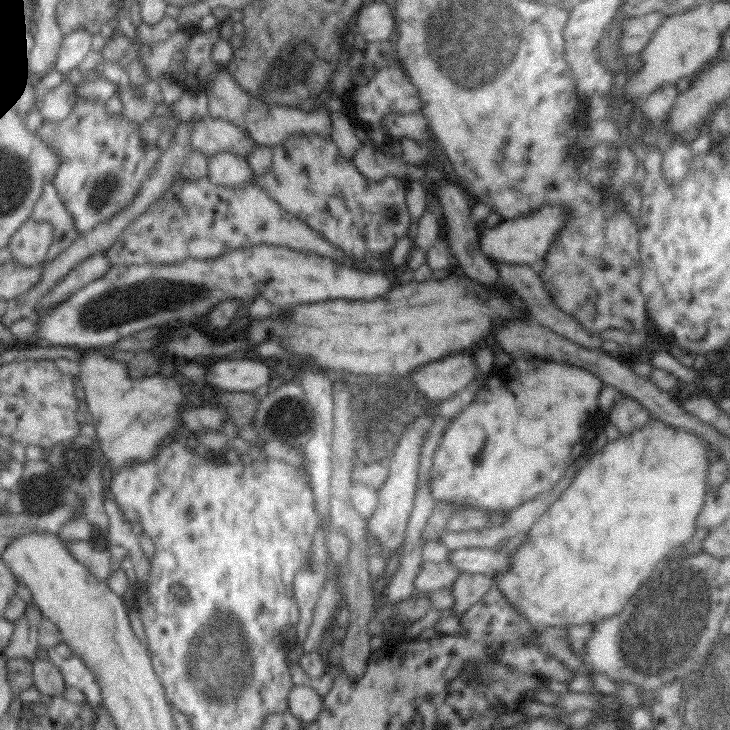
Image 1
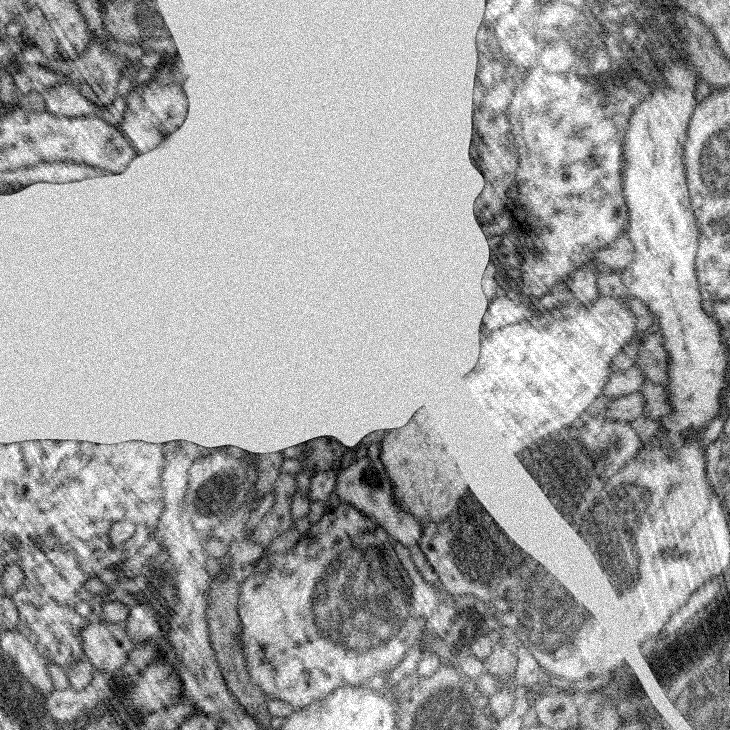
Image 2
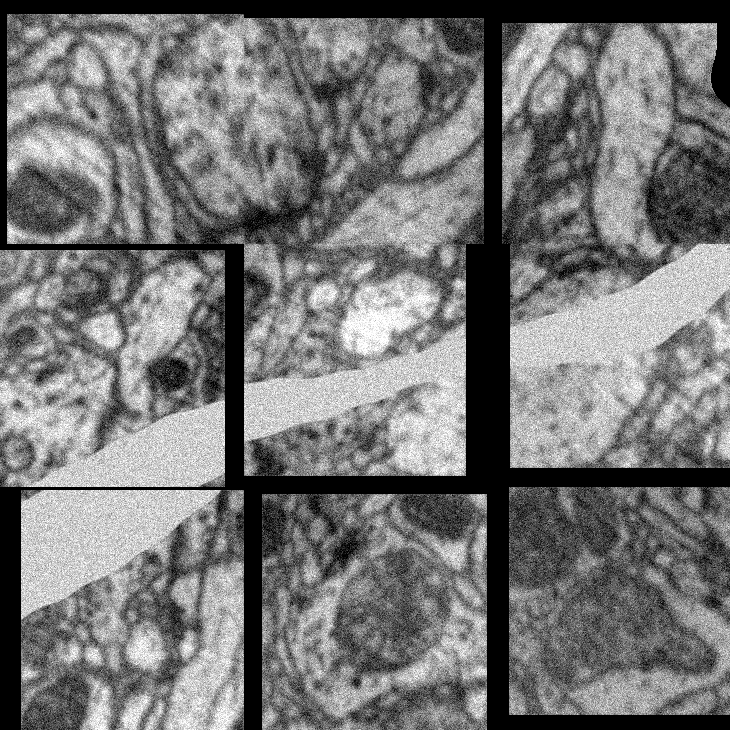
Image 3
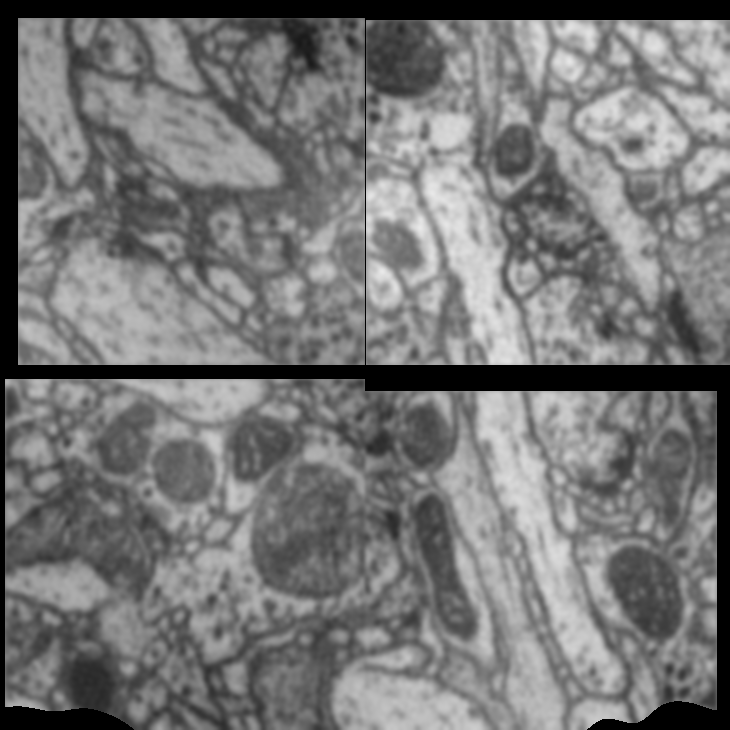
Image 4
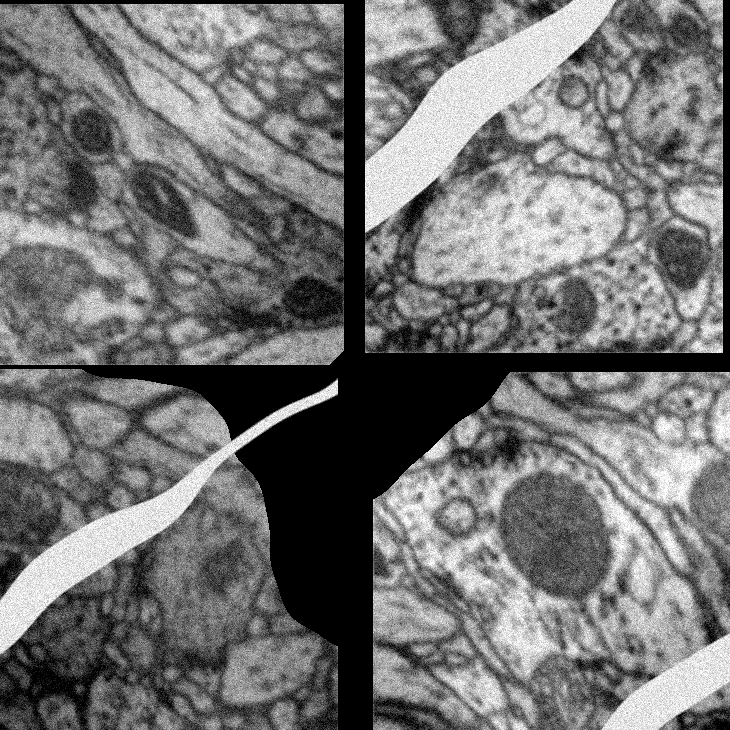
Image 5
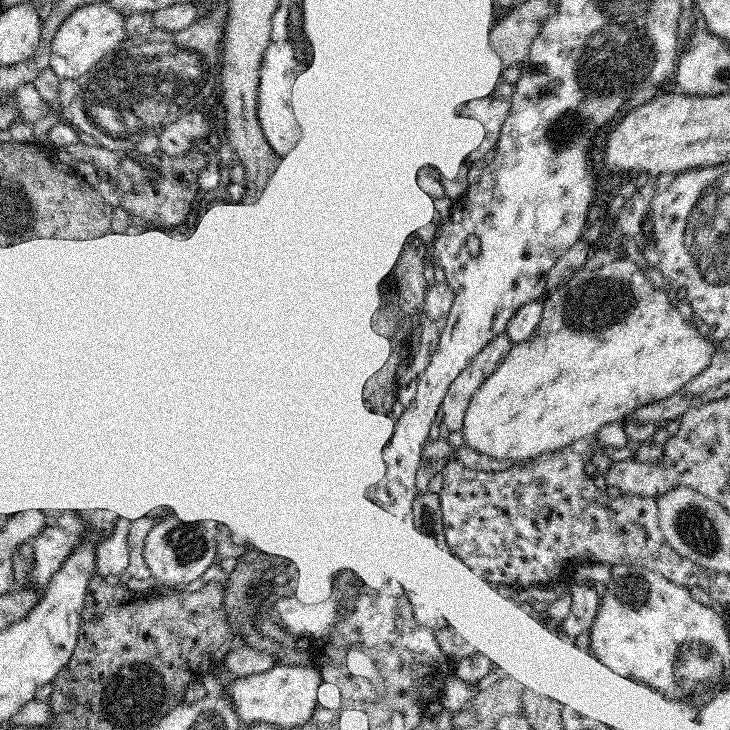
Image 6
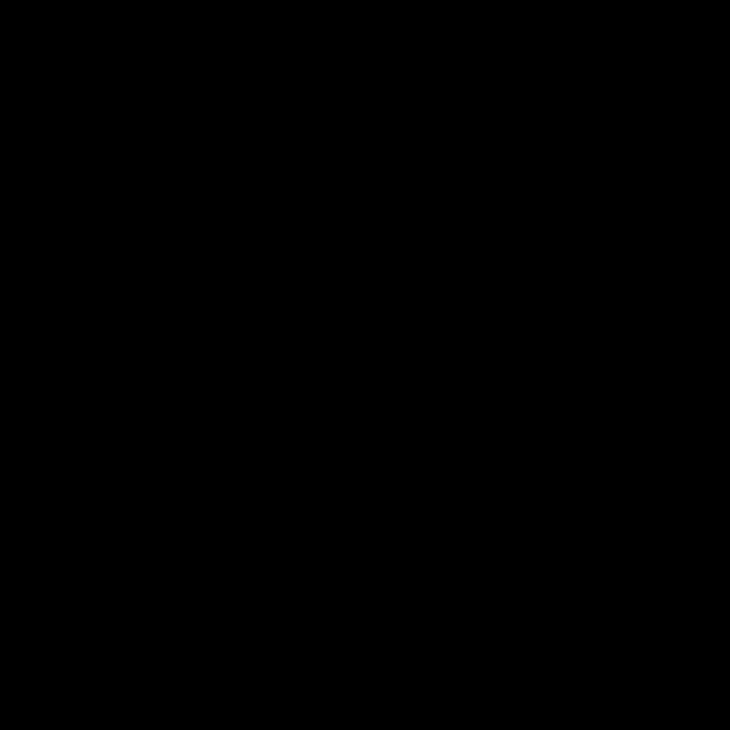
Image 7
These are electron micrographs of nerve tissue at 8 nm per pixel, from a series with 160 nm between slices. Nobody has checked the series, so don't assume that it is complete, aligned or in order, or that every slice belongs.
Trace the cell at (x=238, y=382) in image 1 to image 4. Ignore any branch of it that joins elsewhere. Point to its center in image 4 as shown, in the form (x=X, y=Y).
(x=523, y=275)

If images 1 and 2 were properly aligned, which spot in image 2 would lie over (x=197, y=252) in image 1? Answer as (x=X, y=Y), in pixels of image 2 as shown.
(x=37, y=170)

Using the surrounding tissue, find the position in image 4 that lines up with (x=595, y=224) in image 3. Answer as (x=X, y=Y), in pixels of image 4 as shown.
(x=93, y=179)

